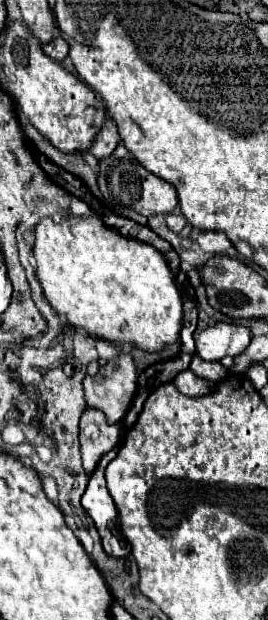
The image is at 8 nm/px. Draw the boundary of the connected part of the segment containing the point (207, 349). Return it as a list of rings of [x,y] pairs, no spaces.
[[[217,323],[197,335],[197,355],[205,361],[219,361],[227,355],[237,357],[251,343],[251,331],[243,325]]]

